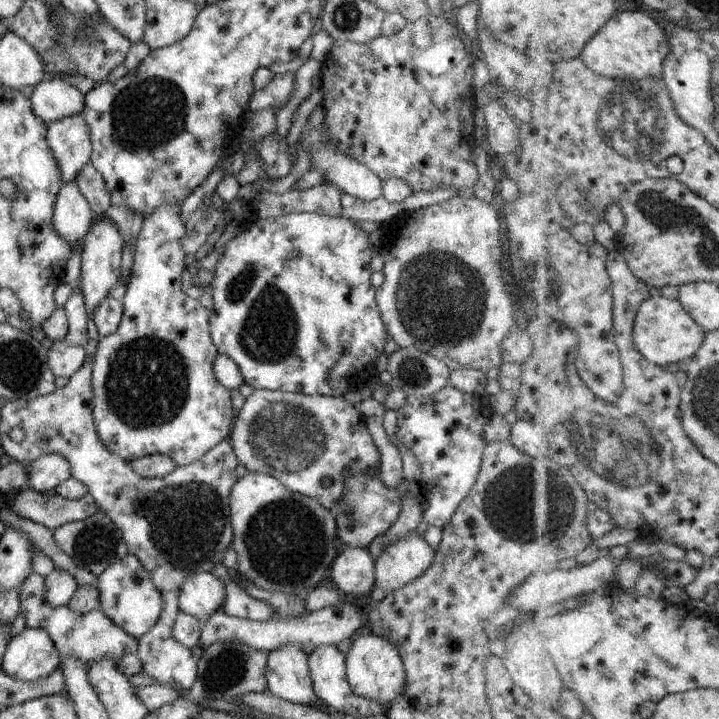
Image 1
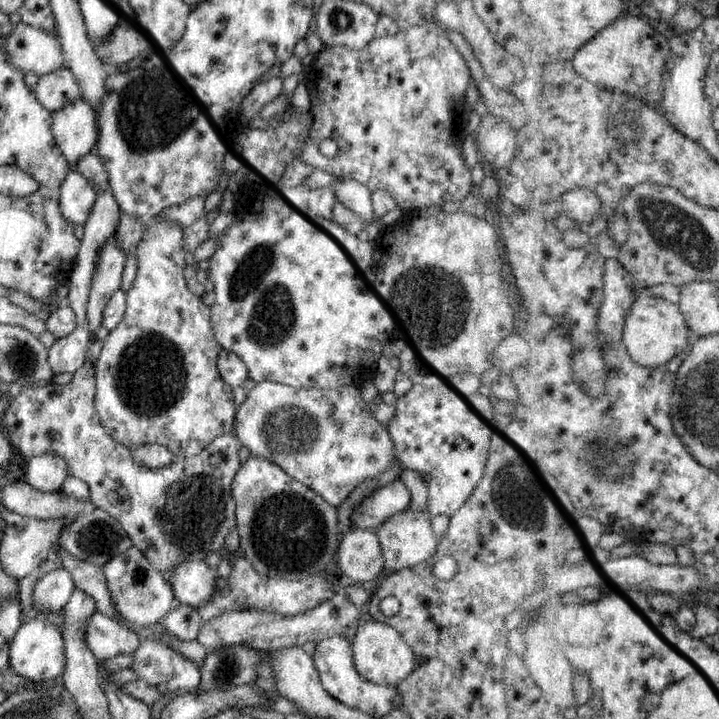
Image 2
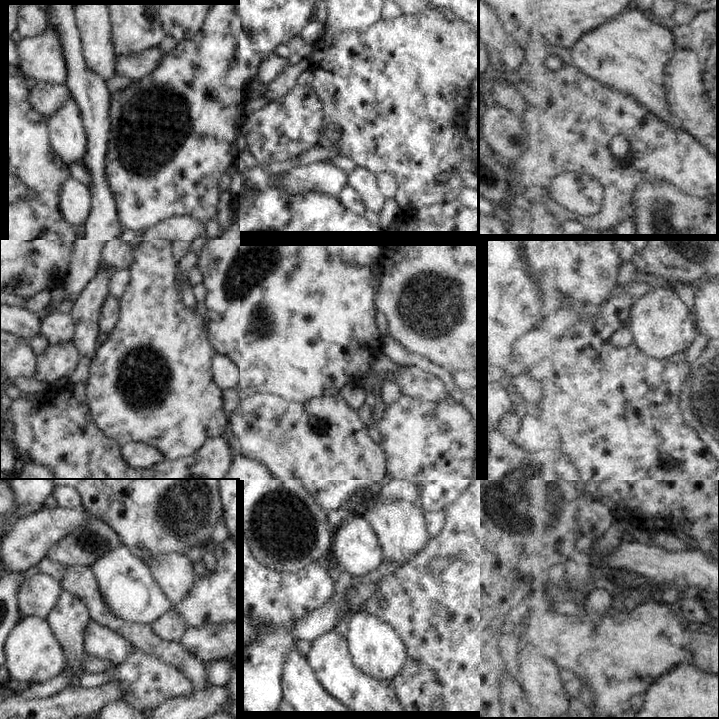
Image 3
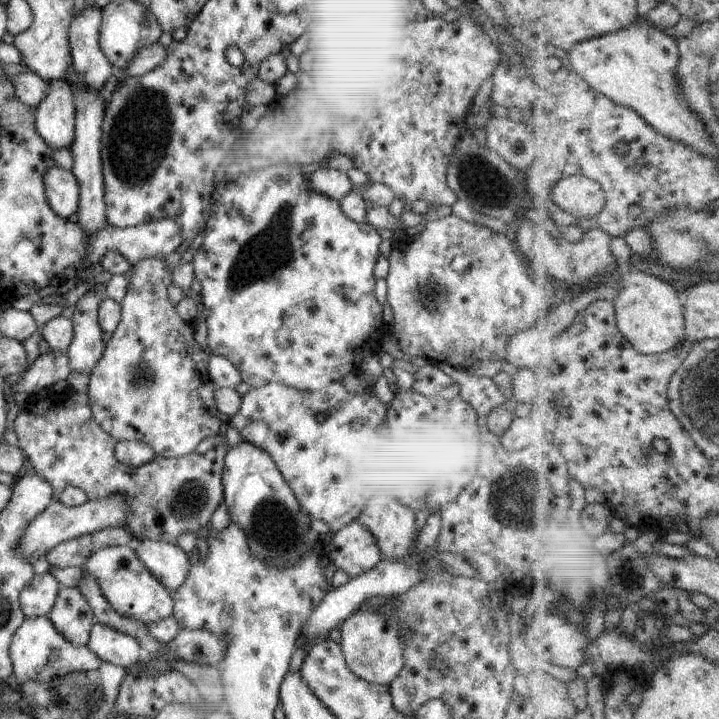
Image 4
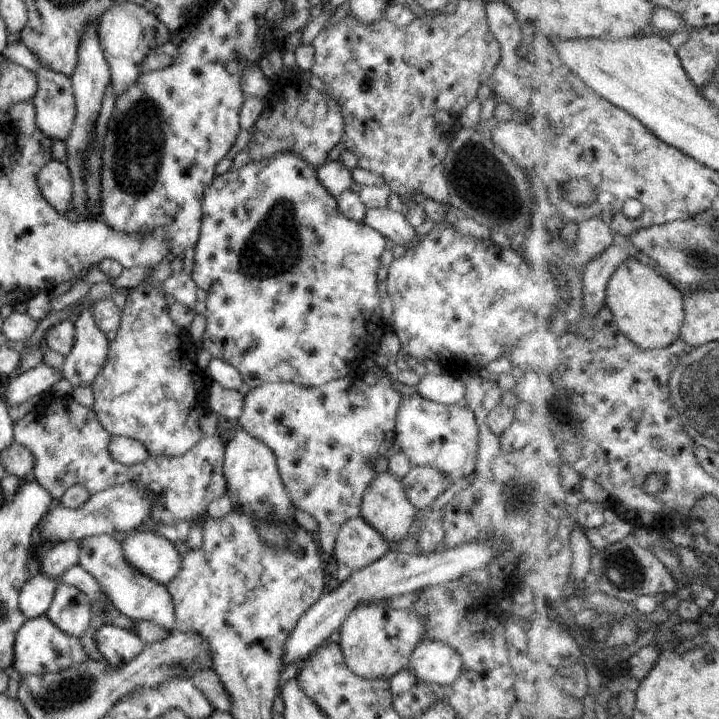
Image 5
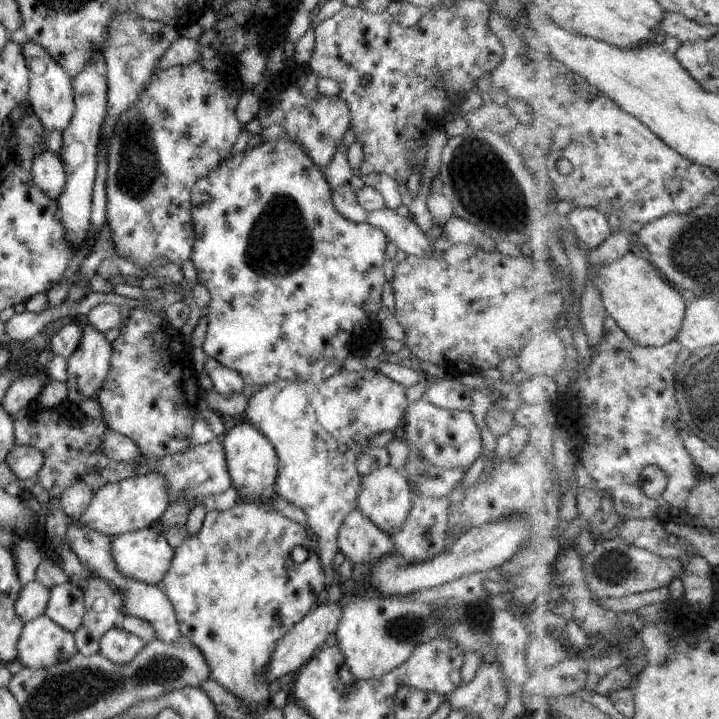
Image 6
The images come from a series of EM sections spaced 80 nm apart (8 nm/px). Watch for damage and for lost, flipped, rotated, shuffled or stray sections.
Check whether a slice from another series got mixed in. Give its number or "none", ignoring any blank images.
none

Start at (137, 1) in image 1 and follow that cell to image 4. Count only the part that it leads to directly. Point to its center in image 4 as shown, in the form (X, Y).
(127, 27)

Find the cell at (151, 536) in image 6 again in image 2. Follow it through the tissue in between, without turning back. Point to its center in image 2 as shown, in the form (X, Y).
(191, 583)

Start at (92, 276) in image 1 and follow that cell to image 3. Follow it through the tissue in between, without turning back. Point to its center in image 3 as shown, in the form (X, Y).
(85, 311)

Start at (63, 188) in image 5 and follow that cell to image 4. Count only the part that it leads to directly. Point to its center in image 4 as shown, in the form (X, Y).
(60, 189)

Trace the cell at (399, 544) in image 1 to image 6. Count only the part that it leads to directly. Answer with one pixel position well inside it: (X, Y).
(384, 497)

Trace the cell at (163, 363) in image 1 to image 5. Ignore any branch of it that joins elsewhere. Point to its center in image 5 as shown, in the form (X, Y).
(150, 390)

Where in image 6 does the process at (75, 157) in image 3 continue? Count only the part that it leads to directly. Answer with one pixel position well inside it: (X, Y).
(50, 95)

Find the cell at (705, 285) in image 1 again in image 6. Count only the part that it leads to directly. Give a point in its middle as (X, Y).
(709, 322)

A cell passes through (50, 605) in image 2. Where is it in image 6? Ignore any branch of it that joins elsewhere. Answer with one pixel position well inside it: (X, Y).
(33, 598)

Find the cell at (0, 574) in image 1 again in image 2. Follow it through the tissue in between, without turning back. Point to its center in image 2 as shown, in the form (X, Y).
(25, 541)

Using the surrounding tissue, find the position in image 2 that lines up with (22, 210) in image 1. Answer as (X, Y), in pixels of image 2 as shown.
(29, 204)

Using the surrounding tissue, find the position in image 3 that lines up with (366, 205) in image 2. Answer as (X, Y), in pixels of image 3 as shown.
(373, 188)

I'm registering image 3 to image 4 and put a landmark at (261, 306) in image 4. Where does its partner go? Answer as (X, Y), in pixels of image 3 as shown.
(257, 312)

